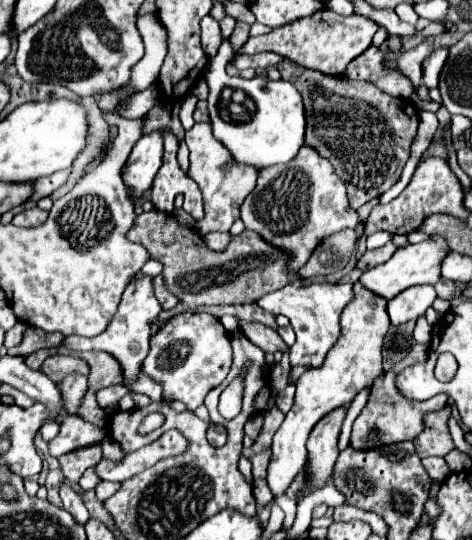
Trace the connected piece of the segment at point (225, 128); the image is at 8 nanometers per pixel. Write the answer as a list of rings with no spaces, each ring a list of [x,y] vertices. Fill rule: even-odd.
[[[228,40],[220,44],[220,50],[214,58],[210,58],[208,68],[206,68],[206,82],[210,88],[208,96],[208,110],[210,110],[210,122],[212,122],[212,132],[214,136],[230,150],[232,158],[238,164],[254,166],[258,170],[274,166],[274,164],[286,164],[290,162],[300,146],[304,144],[304,106],[300,92],[294,88],[292,82],[278,80],[272,82],[268,78],[258,78],[258,80],[246,80],[246,78],[232,78],[226,74],[226,58],[234,52]],[[224,88],[242,88],[246,96],[250,96],[256,104],[254,118],[250,118],[246,124],[226,124],[224,118],[220,118],[218,112],[218,100]]]

